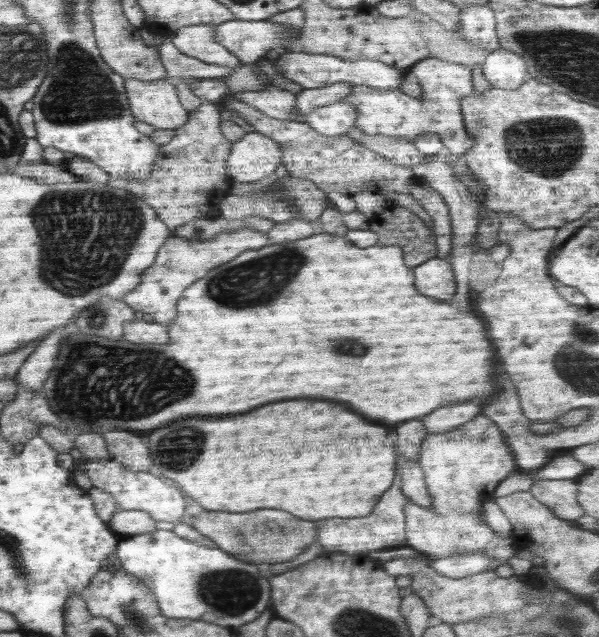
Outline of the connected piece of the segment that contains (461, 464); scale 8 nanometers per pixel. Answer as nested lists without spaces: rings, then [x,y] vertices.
[[[479,413],[474,419],[470,419],[460,427],[454,427],[446,433],[436,433],[436,435],[427,433],[424,439],[418,463],[425,478],[428,494],[432,496],[430,500],[433,501],[433,505],[426,510],[415,505],[413,500],[409,501],[404,515],[406,545],[421,554],[432,555],[432,559],[470,553],[484,553],[496,561],[512,559],[518,548],[512,538],[498,537],[485,519],[482,517],[478,519],[473,515],[478,505],[482,505],[493,496],[496,486],[509,477],[513,470],[517,470],[515,456],[511,447],[505,443],[506,437],[500,428],[489,417]]]

